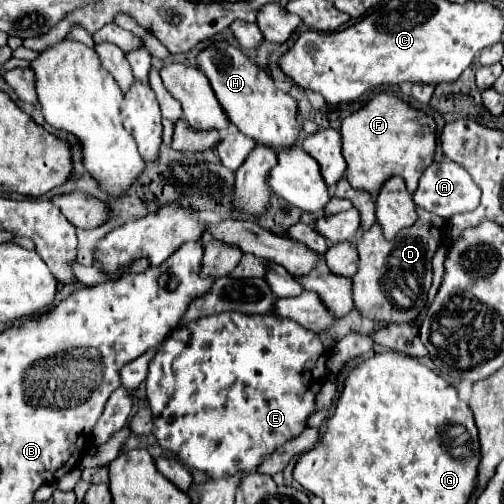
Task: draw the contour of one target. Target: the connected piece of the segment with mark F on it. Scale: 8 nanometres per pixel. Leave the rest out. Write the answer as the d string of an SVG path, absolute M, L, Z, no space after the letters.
M379 93L365 107L345 117L341 123L343 157L349 169L349 183L355 189L377 193L385 179L401 175L409 193L417 189L421 173L433 163L437 151L437 123L421 109L413 109L409 103L395 95Z

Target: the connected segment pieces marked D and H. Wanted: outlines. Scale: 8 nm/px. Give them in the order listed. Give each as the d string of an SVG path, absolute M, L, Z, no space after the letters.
M417 209L419 219L409 229L387 241L381 233L381 225L375 221L367 229L359 243L359 271L353 275L353 303L357 311L371 321L411 323L425 307L427 291L433 279L433 255L441 243L441 235L433 237L431 219L425 209Z
M215 43L199 53L199 67L209 77L211 87L223 105L229 121L245 135L263 145L273 145L275 149L293 147L299 141L301 123L297 119L299 109L291 95L279 91L273 79L259 69L239 47L229 43Z

